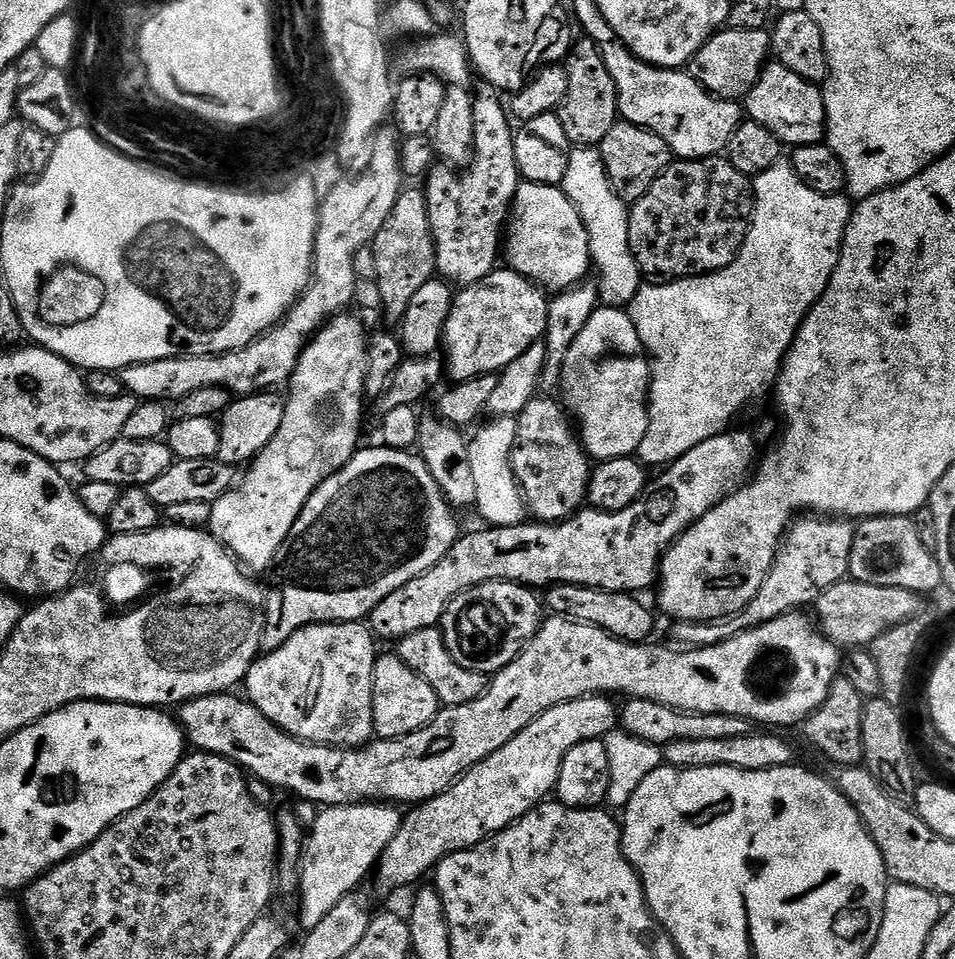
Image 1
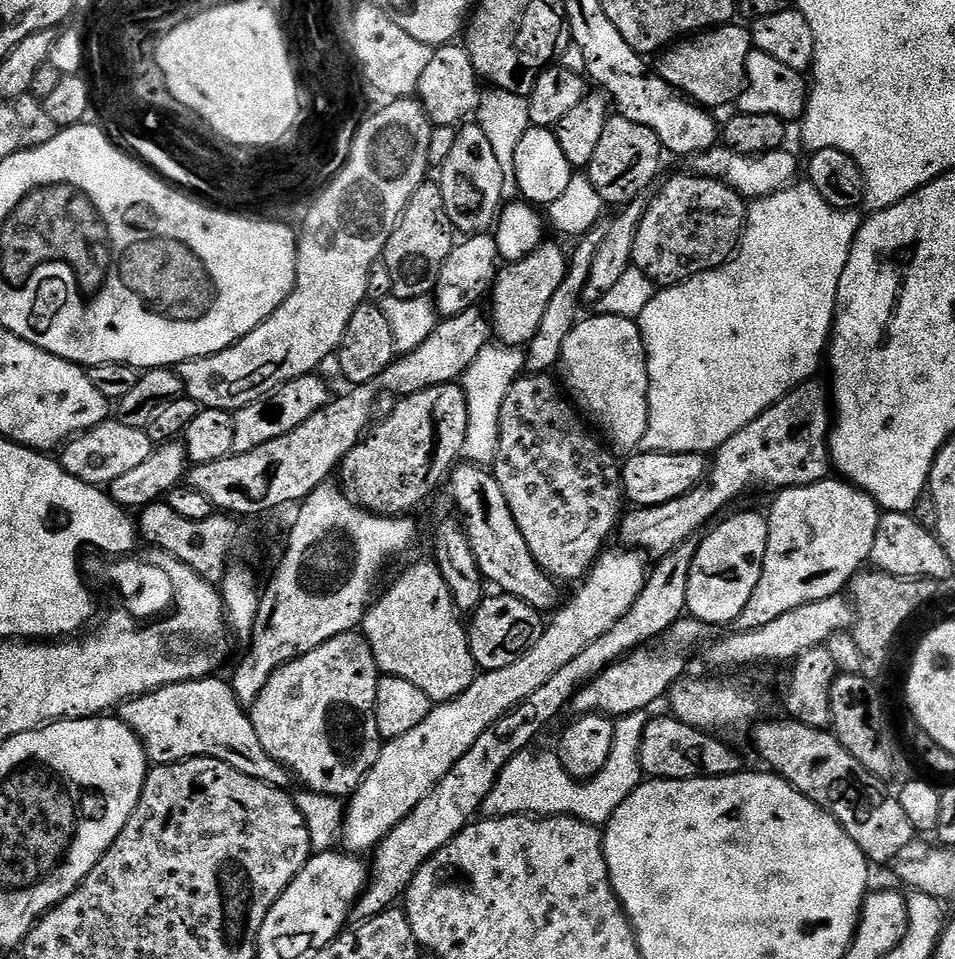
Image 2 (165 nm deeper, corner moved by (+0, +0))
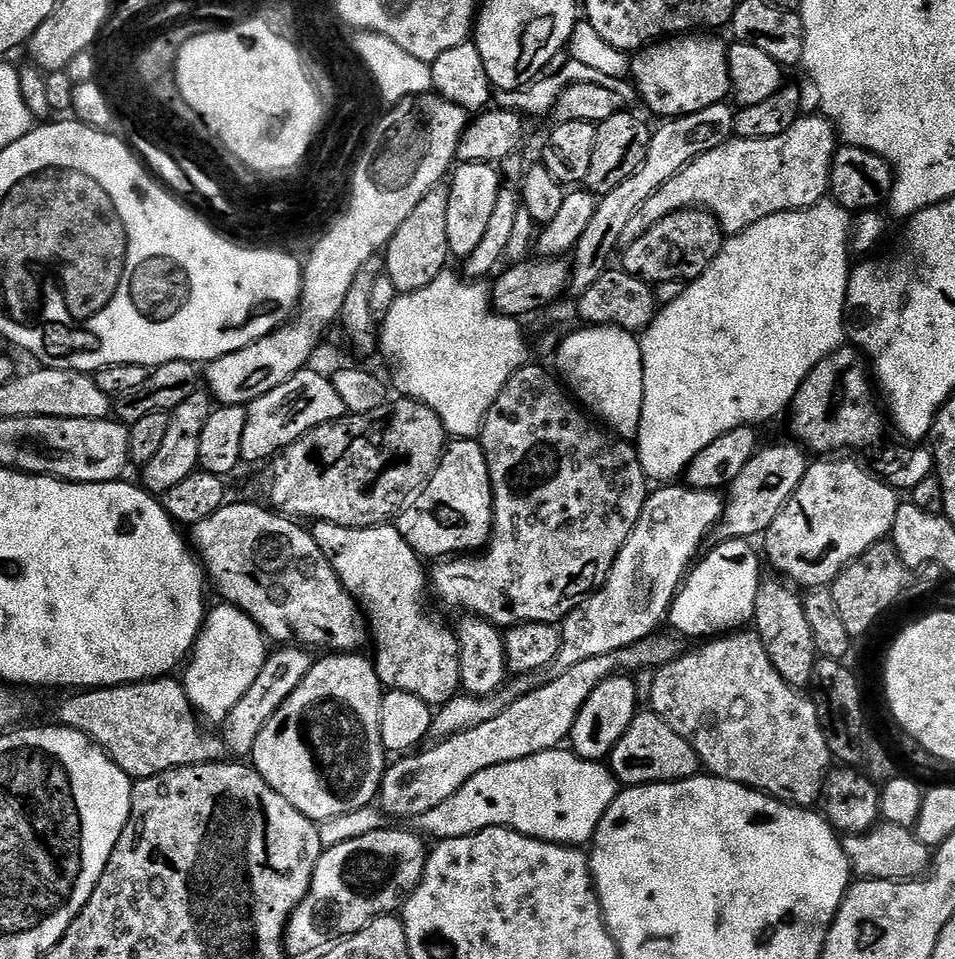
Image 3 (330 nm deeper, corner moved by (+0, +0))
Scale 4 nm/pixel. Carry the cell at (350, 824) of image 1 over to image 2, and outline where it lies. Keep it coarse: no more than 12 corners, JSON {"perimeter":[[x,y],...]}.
{"perimeter":[[639,551],[600,553],[510,666],[433,706],[346,804],[371,853],[494,721],[634,606]]}

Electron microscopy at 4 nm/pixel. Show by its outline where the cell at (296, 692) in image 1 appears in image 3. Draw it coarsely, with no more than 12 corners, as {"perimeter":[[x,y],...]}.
{"perimeter":[[324,654],[266,722],[251,767],[323,822],[369,807],[385,689]]}

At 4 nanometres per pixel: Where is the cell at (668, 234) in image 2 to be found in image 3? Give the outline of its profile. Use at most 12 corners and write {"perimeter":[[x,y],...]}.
{"perimeter":[[703,210],[675,212],[623,249],[653,286],[699,278],[726,233]]}

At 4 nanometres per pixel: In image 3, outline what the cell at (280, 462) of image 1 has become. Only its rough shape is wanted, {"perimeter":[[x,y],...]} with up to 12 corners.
{"perimeter":[[207,609],[182,675],[223,725],[270,655],[242,609]]}

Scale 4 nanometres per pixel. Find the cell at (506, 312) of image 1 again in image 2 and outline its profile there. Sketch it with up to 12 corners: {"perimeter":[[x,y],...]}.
{"perimeter":[[545,242],[505,263],[490,289],[501,345],[527,346],[568,261]]}

